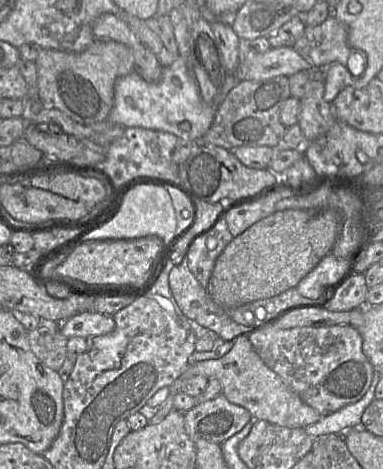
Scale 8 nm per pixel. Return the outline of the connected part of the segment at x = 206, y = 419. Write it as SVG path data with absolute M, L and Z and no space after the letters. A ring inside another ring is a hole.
M222 393L214 399L197 402L183 413L186 433L194 443L206 440L222 444L252 419L247 409L229 402Z

